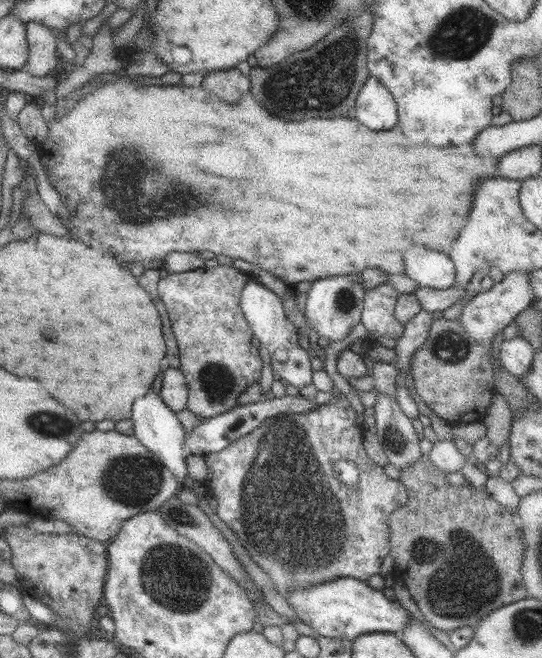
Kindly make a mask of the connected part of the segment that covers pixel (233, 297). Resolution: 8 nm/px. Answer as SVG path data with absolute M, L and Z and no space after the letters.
M231 265L168 273L157 290L179 346L179 371L187 385L186 408L209 418L236 407L237 396L259 380L262 364L251 344L252 330L239 306L241 288L250 275Z

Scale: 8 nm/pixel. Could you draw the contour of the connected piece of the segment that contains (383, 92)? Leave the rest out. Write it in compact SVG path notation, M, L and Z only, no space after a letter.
M368 76L365 79L353 110L353 119L371 131L390 130L398 124L396 103L389 90L375 77Z

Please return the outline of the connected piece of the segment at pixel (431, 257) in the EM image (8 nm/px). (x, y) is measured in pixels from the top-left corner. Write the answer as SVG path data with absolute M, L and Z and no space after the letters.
M409 248L405 252L405 275L419 287L443 290L455 282L455 267L451 258L427 248Z

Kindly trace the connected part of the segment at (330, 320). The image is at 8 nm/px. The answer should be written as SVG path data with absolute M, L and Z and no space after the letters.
M356 275L326 276L312 281L306 292L303 316L306 324L329 342L343 340L359 324L364 305L364 288Z

